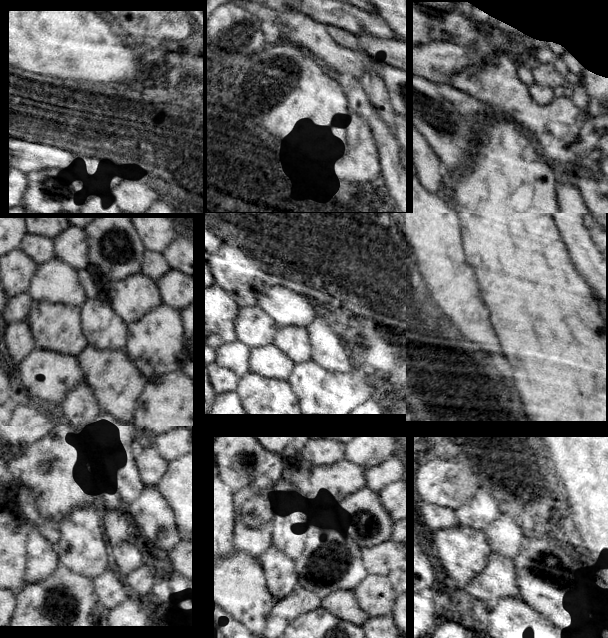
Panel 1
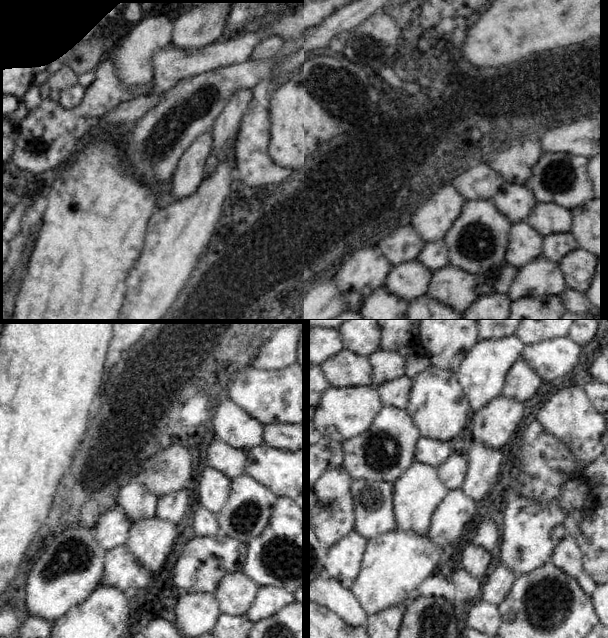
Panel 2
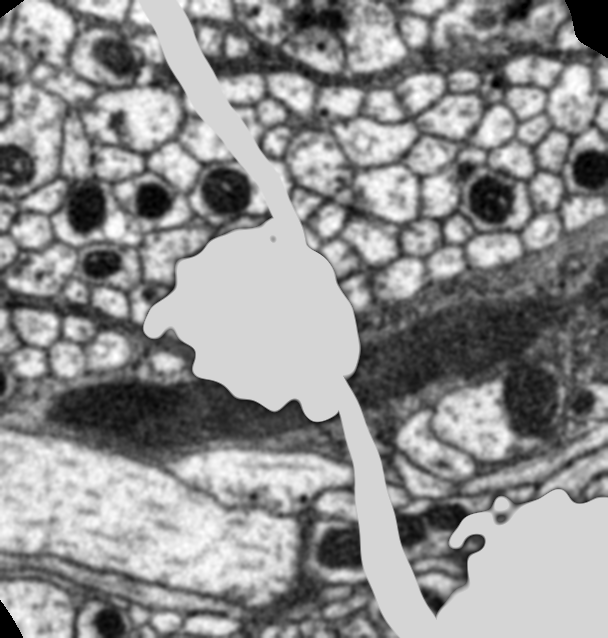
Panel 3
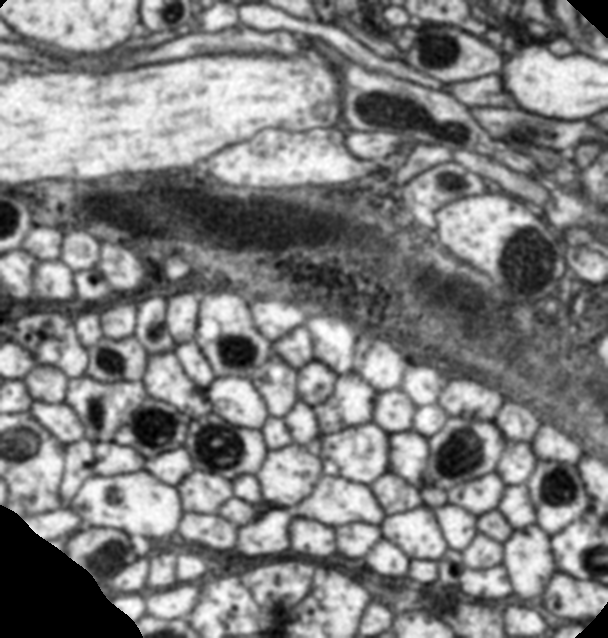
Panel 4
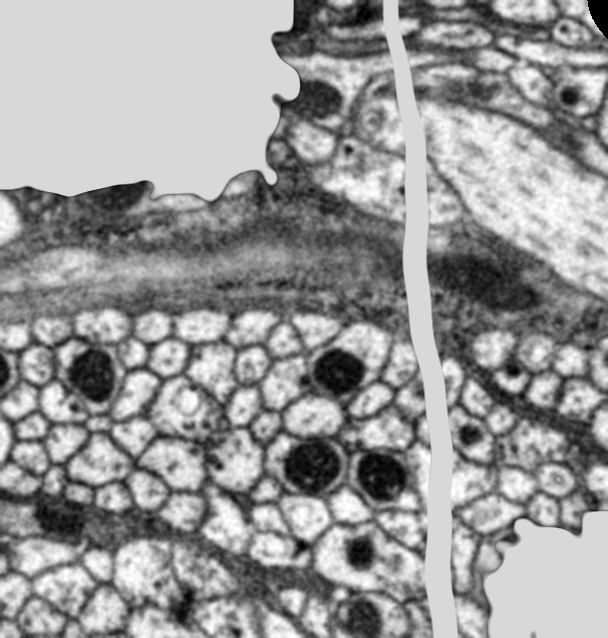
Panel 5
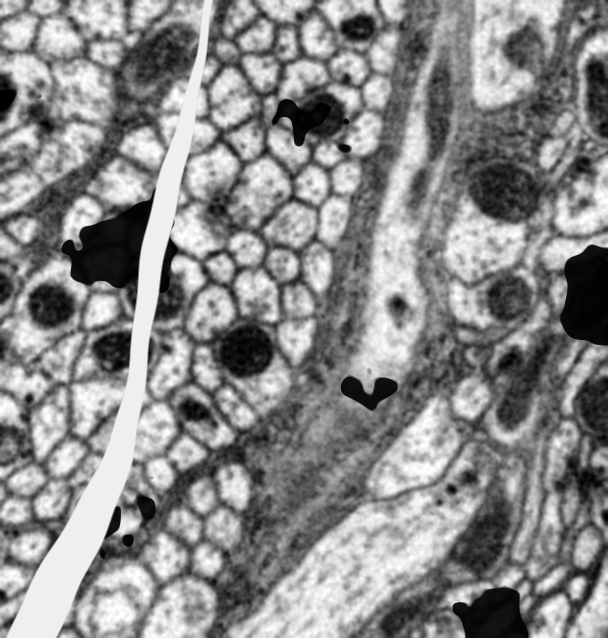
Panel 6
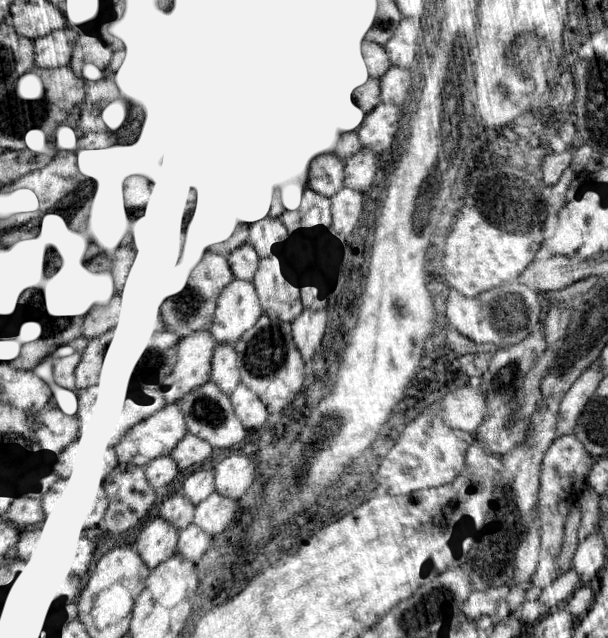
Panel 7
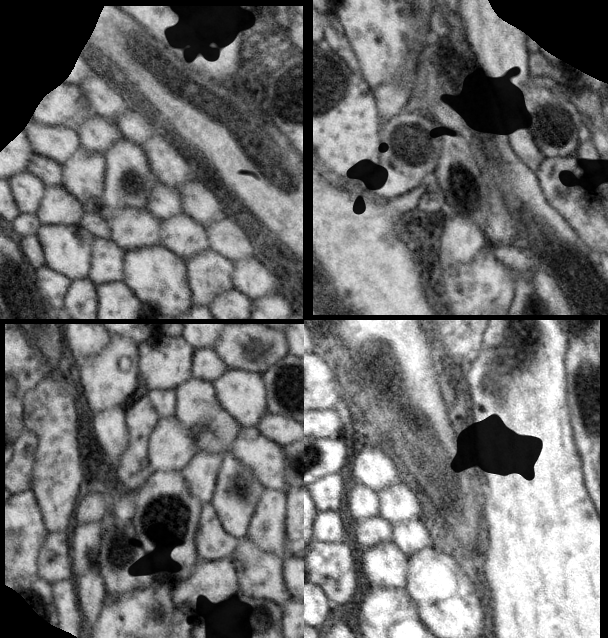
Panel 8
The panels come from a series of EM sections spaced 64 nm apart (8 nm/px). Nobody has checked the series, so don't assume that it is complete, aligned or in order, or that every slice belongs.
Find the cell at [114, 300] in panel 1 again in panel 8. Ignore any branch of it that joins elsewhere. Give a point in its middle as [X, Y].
[129, 228]

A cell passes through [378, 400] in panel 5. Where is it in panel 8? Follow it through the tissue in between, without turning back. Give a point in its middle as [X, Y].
[277, 427]

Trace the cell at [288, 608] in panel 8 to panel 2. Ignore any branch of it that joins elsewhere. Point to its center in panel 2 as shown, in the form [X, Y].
[230, 630]

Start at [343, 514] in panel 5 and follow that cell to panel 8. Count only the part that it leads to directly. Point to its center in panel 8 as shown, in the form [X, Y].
[203, 470]

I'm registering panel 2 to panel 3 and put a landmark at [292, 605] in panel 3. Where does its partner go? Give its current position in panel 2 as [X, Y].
[80, 161]

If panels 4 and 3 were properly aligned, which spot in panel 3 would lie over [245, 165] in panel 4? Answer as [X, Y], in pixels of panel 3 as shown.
[214, 471]

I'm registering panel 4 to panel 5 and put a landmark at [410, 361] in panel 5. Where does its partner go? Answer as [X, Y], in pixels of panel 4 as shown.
[177, 312]

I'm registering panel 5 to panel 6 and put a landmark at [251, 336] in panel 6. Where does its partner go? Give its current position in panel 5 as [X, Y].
[322, 371]

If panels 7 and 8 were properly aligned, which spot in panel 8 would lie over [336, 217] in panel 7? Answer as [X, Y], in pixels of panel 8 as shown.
[232, 256]

